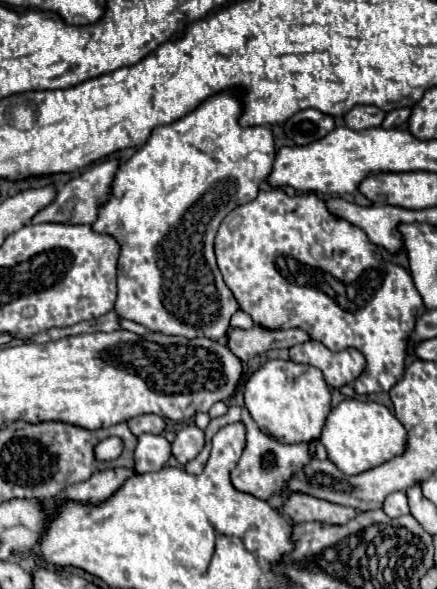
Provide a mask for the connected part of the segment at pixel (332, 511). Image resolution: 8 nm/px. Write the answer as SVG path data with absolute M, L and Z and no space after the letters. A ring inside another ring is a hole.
M291 494L283 502L283 512L293 522L317 522L319 520L323 524L333 524L333 526L347 524L357 514L349 506L331 504L327 500L319 500L307 494Z

